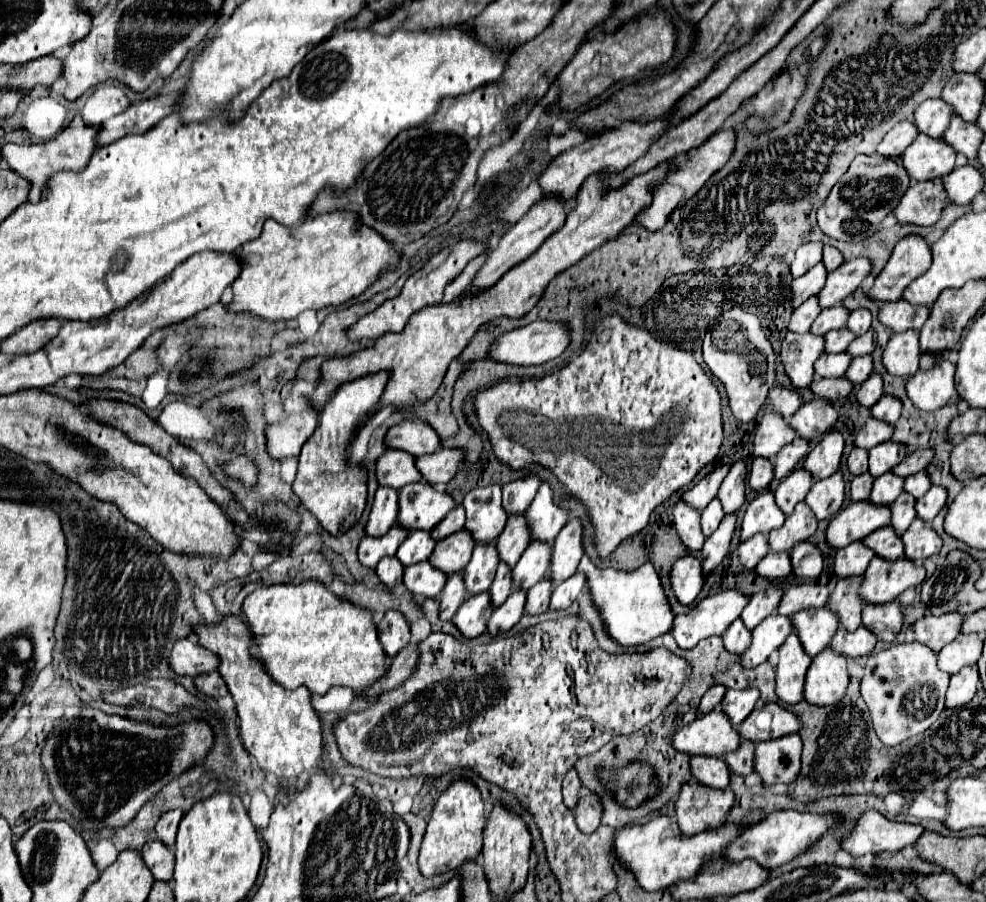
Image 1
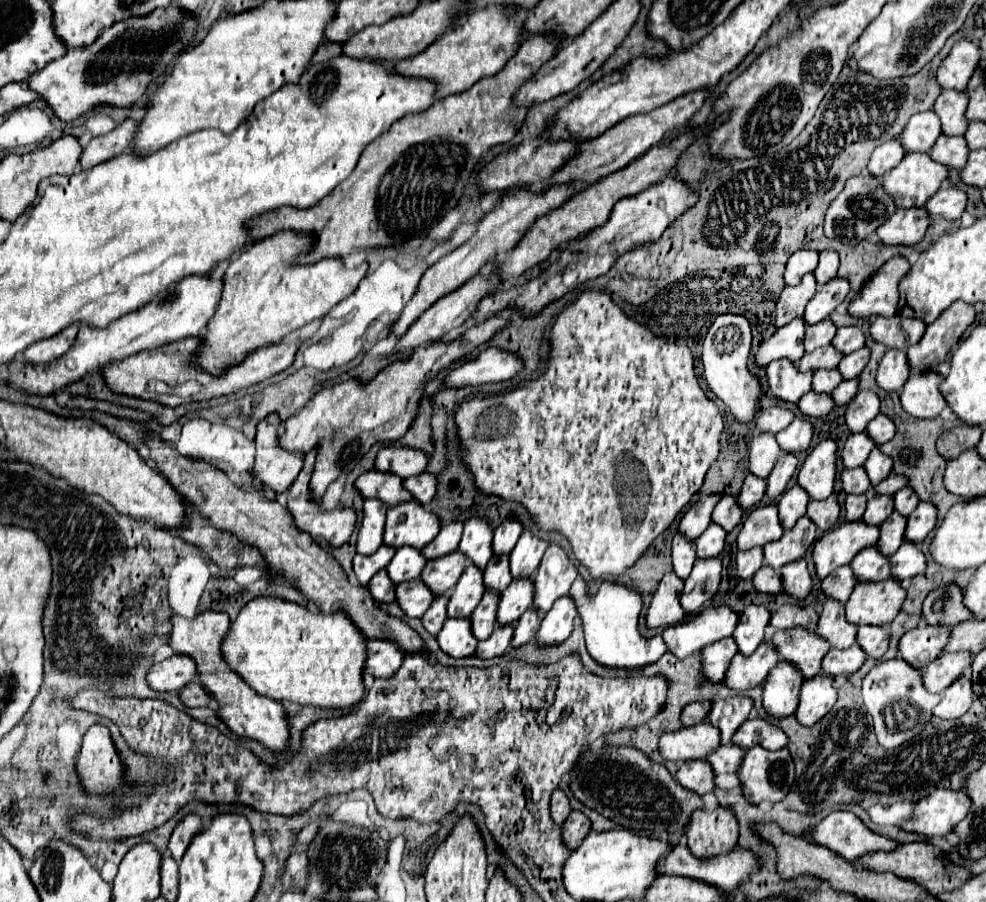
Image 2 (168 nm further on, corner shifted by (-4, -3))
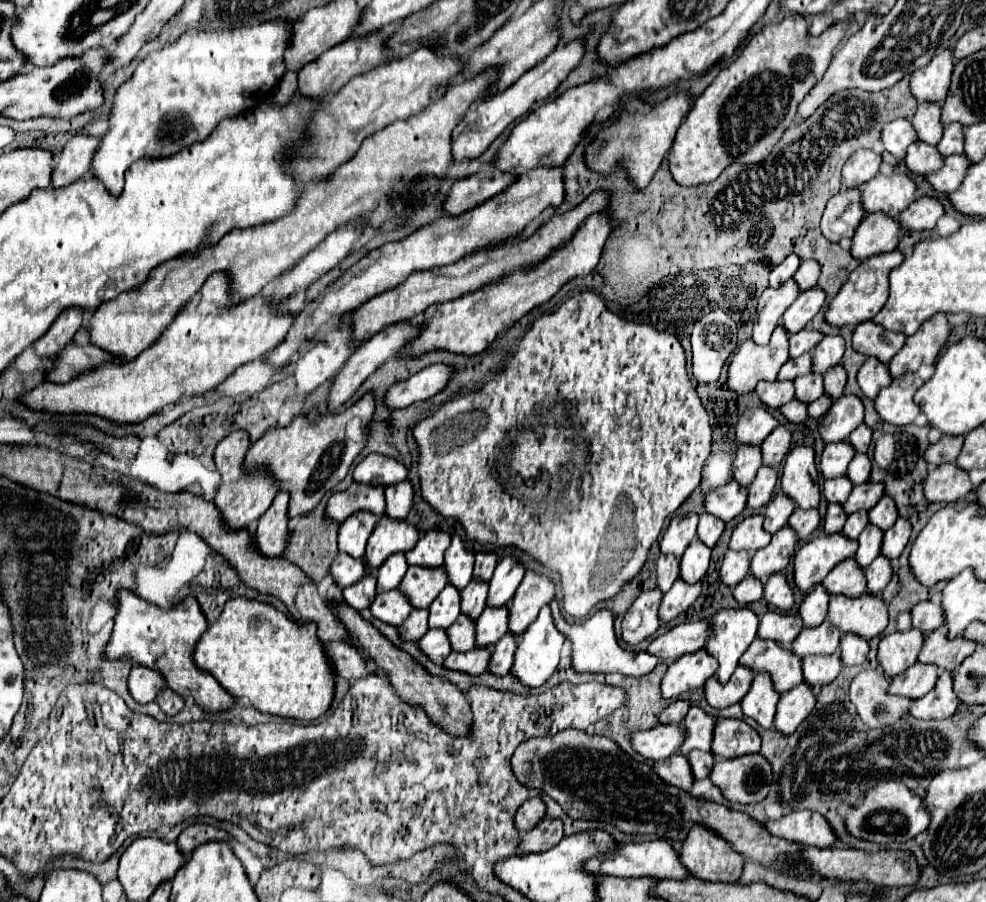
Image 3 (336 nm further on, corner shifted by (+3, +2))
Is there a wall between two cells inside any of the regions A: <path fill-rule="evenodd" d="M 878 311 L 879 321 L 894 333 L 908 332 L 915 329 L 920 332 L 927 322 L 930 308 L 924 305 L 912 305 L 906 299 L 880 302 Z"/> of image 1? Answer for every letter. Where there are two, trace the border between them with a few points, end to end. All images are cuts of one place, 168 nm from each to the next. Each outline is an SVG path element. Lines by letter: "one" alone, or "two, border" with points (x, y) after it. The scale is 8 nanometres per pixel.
A: one

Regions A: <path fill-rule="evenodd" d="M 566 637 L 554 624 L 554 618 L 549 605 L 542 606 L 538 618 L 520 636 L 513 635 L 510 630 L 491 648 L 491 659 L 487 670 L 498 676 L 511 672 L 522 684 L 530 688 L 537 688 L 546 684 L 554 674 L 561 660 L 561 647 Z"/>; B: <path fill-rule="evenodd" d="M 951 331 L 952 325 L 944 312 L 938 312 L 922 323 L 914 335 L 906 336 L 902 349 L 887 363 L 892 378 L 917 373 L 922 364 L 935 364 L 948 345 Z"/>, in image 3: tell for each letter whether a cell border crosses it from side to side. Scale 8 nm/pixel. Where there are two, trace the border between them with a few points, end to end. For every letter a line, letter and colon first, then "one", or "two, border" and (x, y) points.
A: two, border (517, 636), (517, 645), (510, 668), (511, 671)
B: one

